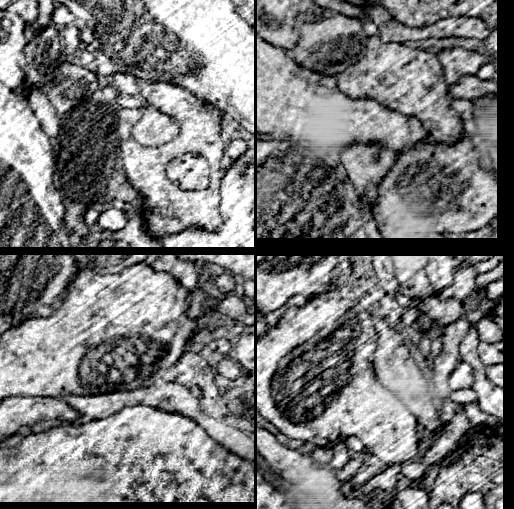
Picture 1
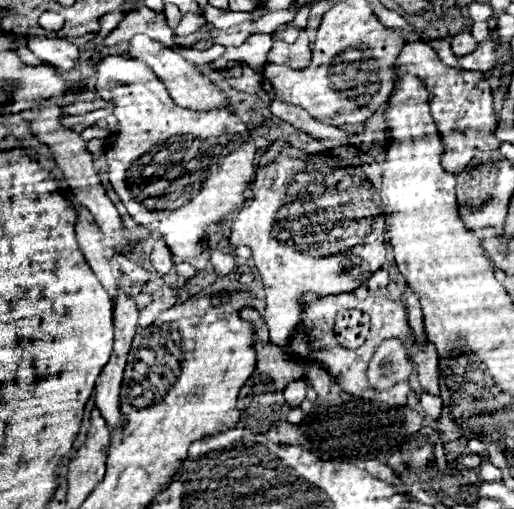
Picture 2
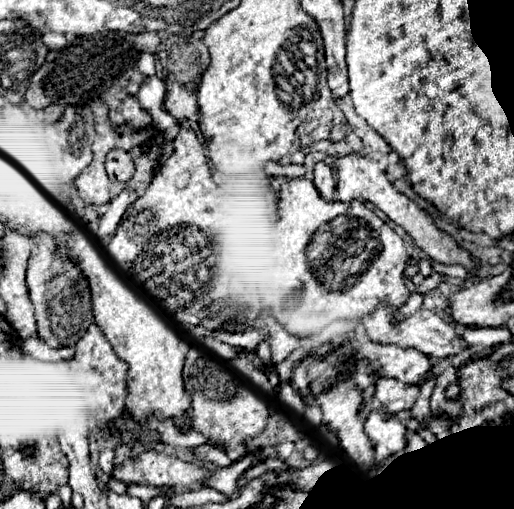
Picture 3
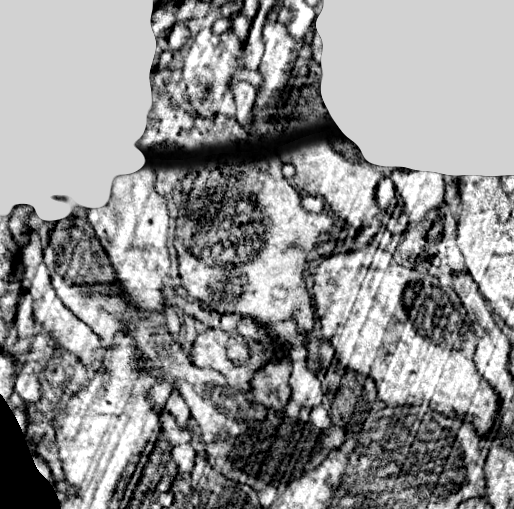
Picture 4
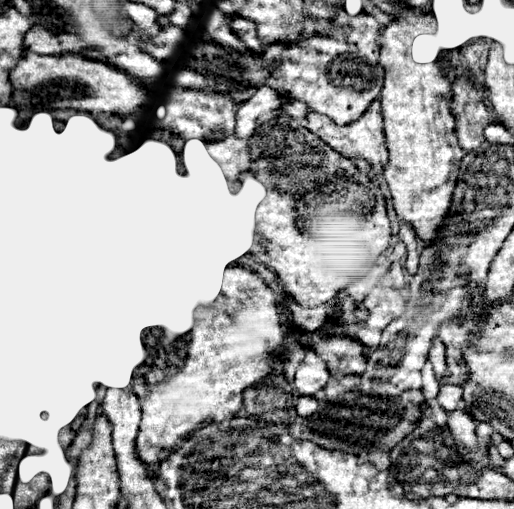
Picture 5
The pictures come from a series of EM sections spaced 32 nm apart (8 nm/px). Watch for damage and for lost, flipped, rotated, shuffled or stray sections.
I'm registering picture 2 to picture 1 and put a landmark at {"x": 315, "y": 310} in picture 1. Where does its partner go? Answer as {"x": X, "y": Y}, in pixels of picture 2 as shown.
{"x": 240, "y": 176}

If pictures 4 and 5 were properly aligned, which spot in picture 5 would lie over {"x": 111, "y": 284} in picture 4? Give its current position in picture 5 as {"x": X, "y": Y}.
{"x": 461, "y": 217}

